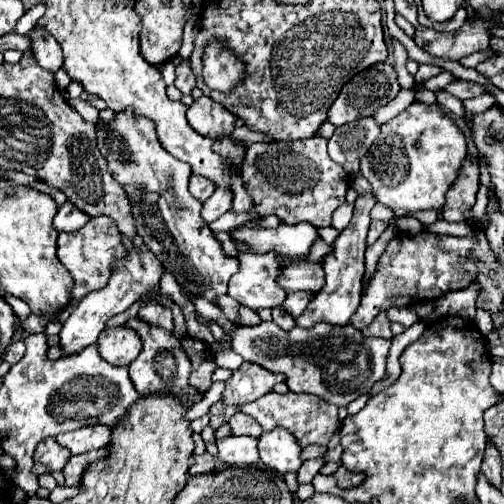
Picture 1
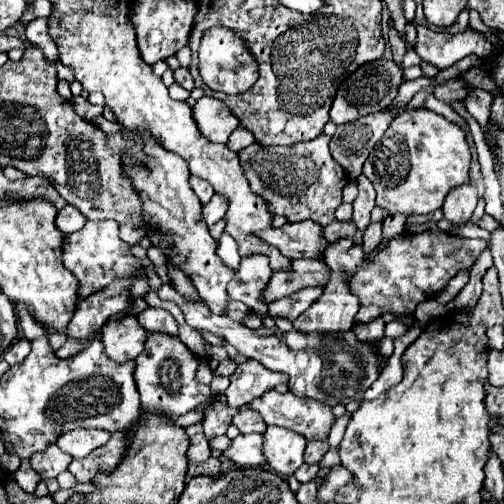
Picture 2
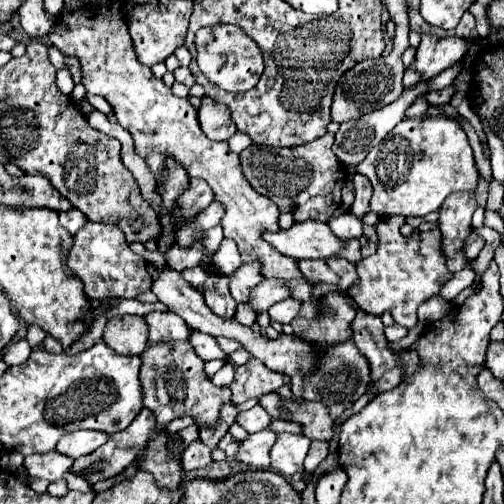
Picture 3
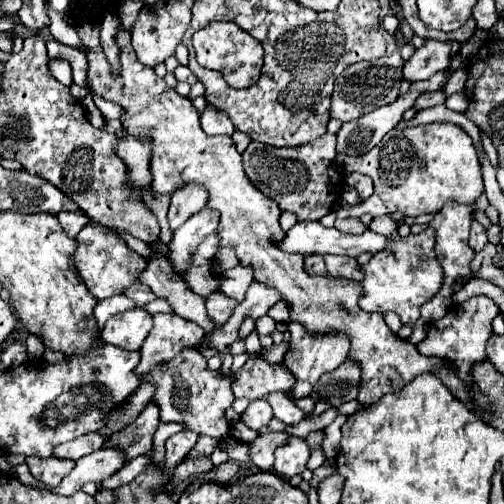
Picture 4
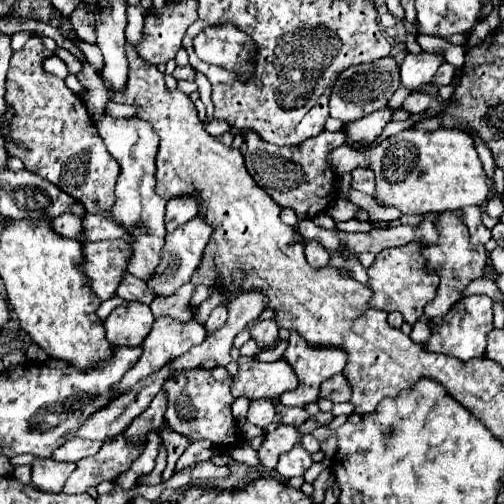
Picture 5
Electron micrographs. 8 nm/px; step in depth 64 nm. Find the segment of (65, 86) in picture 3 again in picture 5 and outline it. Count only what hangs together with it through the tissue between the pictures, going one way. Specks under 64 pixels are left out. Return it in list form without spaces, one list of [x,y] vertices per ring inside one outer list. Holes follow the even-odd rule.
[[[50,56],[48,58],[48,72],[58,76],[58,78],[66,78],[68,76],[68,66],[58,56]]]

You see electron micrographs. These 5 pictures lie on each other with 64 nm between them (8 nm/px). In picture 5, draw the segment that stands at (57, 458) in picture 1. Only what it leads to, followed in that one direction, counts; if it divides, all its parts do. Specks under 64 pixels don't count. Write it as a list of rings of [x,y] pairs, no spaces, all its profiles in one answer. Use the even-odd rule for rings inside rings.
[[[34,458],[32,466],[32,486],[46,492],[60,492],[66,478],[74,472],[74,462],[56,462],[52,458]]]

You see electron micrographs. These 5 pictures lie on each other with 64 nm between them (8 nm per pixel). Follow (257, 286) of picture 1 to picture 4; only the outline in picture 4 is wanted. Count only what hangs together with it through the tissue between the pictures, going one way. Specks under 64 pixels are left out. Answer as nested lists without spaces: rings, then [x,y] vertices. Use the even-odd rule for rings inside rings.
[[[236,266],[232,270],[226,270],[222,274],[222,286],[220,290],[234,298],[236,302],[242,302],[246,296],[248,286],[254,282],[254,272],[250,266]]]

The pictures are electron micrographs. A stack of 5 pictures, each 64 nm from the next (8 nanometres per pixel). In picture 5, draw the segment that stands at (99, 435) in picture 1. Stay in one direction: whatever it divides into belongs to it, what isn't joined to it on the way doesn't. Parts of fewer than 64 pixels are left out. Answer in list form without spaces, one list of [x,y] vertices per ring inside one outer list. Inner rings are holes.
[[[72,438],[64,446],[56,448],[52,458],[58,460],[58,462],[78,462],[78,460],[82,460],[86,456],[96,454],[100,450],[100,446],[102,446],[102,442],[84,440],[84,438]]]

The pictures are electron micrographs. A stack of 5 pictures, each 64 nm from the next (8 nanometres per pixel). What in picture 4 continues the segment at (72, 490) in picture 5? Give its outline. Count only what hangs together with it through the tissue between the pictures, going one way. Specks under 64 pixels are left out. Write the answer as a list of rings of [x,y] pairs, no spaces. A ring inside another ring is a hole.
[[[102,448],[98,452],[92,452],[90,456],[80,458],[74,470],[68,476],[64,476],[64,480],[56,488],[50,490],[60,496],[70,496],[72,492],[80,490],[82,484],[102,482],[110,478],[114,472],[118,472],[120,468],[124,468],[124,452],[118,448],[116,450]]]

